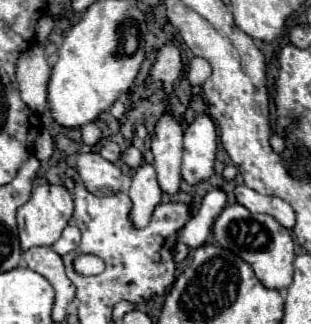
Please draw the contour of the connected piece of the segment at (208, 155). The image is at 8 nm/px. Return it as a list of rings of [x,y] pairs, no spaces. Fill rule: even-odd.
[[[199,114],[193,124],[189,124],[183,140],[183,166],[181,176],[187,184],[197,186],[213,176],[217,152],[217,132],[215,124],[207,114]]]

